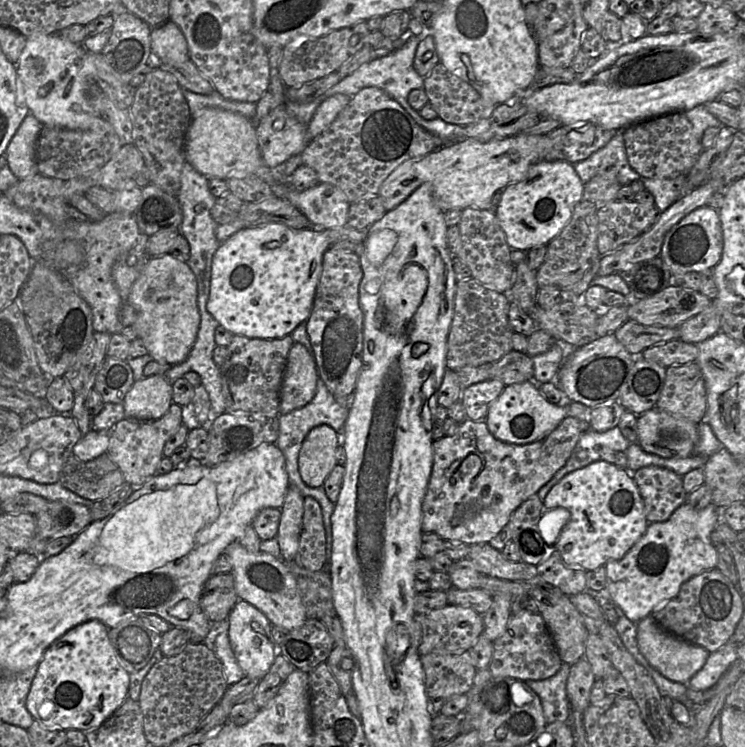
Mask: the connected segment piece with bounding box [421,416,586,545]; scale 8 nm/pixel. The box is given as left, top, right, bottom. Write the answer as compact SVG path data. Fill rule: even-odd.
M566 416L544 438L517 445L496 439L488 430L485 421L466 418L458 425L454 434L433 441L432 471L422 503L422 531L436 533L443 540L468 545L488 543L509 523L514 511L565 465L584 431L585 420Z

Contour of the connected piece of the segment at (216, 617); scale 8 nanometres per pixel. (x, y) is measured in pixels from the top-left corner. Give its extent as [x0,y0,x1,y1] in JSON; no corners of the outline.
[200,572,238,622]

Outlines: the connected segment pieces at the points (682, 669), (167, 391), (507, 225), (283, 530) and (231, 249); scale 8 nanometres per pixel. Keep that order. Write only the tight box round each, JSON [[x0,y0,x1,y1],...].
[[637,614,710,684],[122,375,172,421],[495,160,584,252],[276,486,304,562],[207,223,368,339]]

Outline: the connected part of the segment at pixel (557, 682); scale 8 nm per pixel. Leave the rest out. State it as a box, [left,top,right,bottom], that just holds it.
[526,663,571,723]

